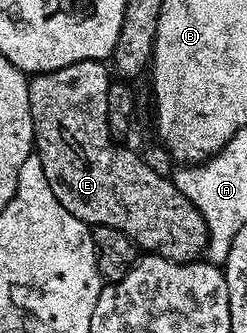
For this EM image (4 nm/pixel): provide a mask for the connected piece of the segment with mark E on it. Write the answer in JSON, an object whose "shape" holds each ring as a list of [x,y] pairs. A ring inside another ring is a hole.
{"shape":[[[83,60],[75,64],[67,64],[67,68],[59,68],[55,72],[47,72],[46,74],[34,74],[29,78],[29,103],[31,104],[31,120],[33,121],[33,145],[35,153],[41,157],[43,172],[47,176],[47,184],[51,184],[51,192],[55,192],[55,200],[59,200],[59,204],[63,204],[63,208],[67,208],[67,212],[71,212],[71,216],[83,220],[86,226],[90,228],[94,226],[119,228],[119,232],[126,234],[137,245],[138,251],[158,254],[160,258],[166,258],[172,262],[198,261],[204,255],[205,245],[209,239],[209,229],[203,220],[203,216],[199,216],[195,204],[191,204],[191,200],[187,200],[187,196],[183,196],[183,192],[179,192],[179,188],[173,183],[172,177],[165,175],[164,178],[159,171],[152,170],[135,151],[124,150],[123,147],[125,146],[121,144],[115,145],[115,142],[108,134],[107,126],[107,92],[110,83],[110,67],[104,61],[96,62],[95,60]]]}

